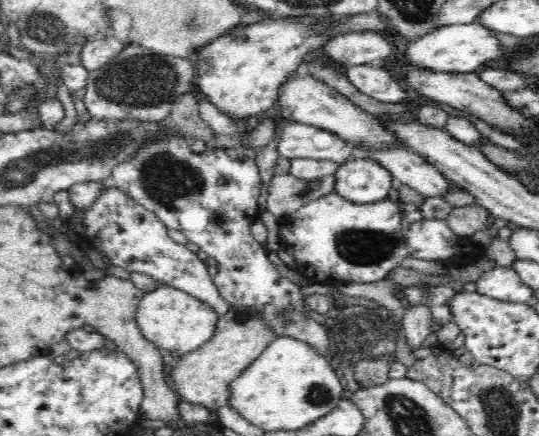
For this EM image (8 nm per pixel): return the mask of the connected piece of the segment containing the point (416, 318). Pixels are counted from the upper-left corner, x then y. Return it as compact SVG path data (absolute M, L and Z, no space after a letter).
M427 306L407 307L401 317L407 350L417 350L423 346L423 340L432 332L433 315Z

